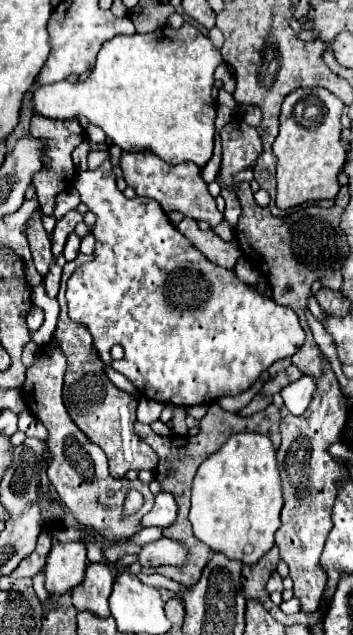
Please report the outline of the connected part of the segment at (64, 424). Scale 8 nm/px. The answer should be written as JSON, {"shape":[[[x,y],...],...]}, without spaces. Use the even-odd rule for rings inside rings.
{"shape":[[[42,346],[36,354],[36,362],[26,370],[26,380],[22,384],[22,398],[26,400],[26,406],[30,408],[32,416],[38,418],[50,438],[50,450],[54,454],[52,464],[48,466],[48,480],[58,492],[62,504],[76,516],[76,520],[84,526],[94,528],[108,540],[128,540],[132,534],[140,532],[140,518],[152,510],[154,506],[154,494],[150,492],[146,482],[140,480],[116,480],[108,474],[108,462],[104,452],[92,444],[78,428],[72,424],[64,402],[62,402],[62,378],[66,370],[66,356],[60,352],[60,348],[54,346]],[[128,490],[138,490],[144,496],[144,504],[136,514],[124,516],[124,500]]]}

